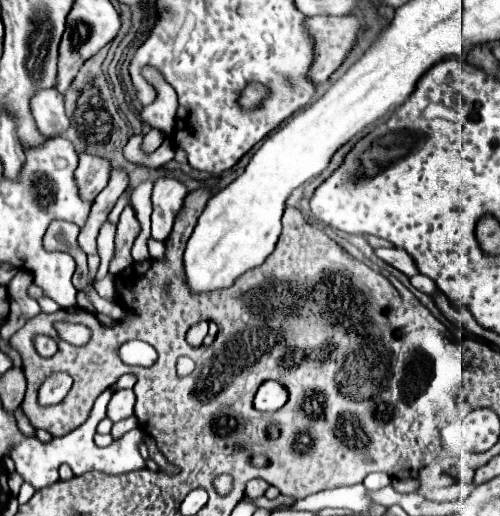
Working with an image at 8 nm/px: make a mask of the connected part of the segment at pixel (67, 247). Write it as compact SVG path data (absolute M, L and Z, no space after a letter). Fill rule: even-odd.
M54 220L46 230L43 246L46 250L52 252L68 252L70 256L74 256L74 260L78 264L76 272L82 272L82 266L86 266L86 254L78 246L78 234L80 234L80 228L76 224Z

